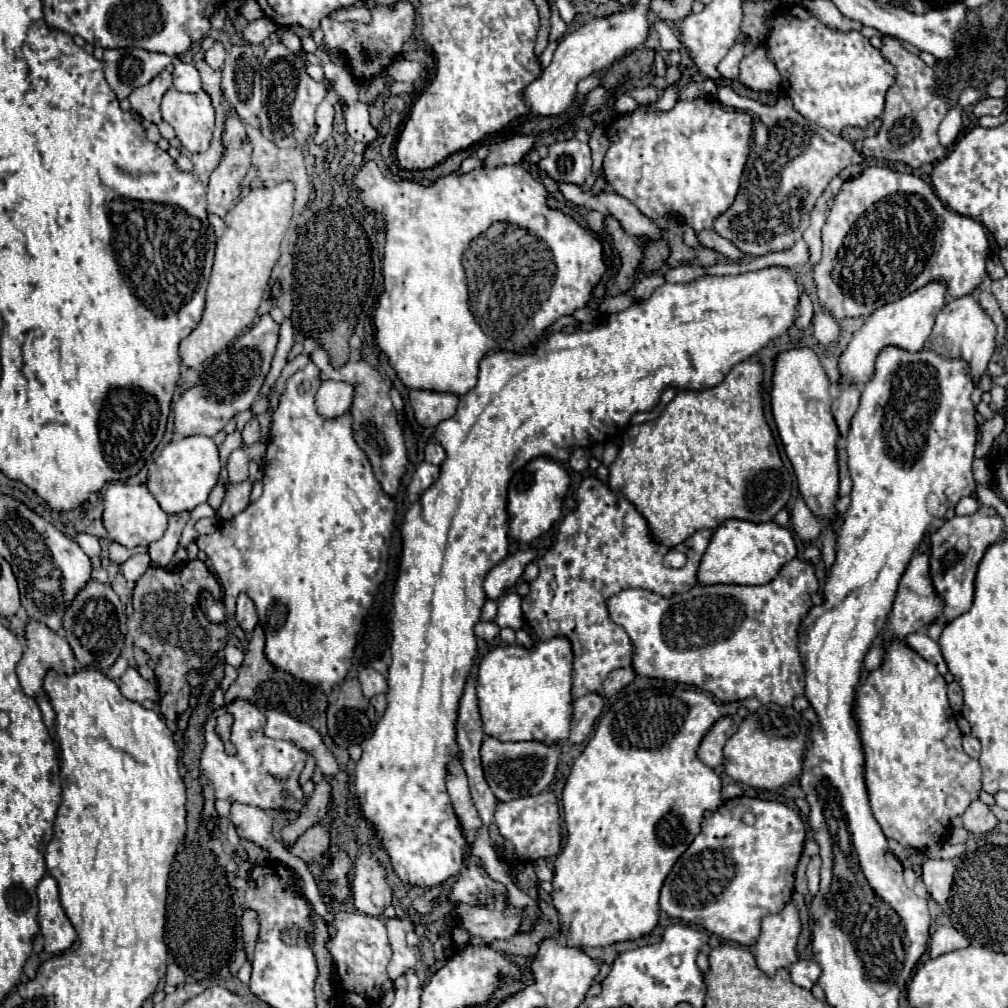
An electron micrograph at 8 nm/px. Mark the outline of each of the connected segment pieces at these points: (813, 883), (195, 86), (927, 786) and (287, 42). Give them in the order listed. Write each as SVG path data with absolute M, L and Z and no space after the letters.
M812 856L808 868L806 868L806 876L808 876L808 888L810 888L810 894L814 896L818 892L818 880L820 880L820 858L818 856Z
M176 60L174 62L174 88L180 92L198 92L200 90L200 74L194 64Z
M894 640L886 648L884 664L870 672L866 682L858 686L854 716L858 720L866 754L866 786L872 812L884 836L914 850L926 850L932 844L942 844L950 834L950 820L954 816L962 816L982 790L982 770L978 760L972 760L962 750L962 734L948 706L944 676L940 676L936 666L920 658L902 640Z
M278 26L278 28L276 28L276 34L282 34L282 44L284 44L290 52L294 52L294 54L300 52L300 38L298 38L292 30Z

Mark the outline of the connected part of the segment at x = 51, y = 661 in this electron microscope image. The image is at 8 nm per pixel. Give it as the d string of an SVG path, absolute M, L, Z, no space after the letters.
M28 620L26 626L24 626L24 636L26 636L26 650L24 650L24 656L22 660L18 662L18 680L24 688L24 692L28 696L36 696L36 694L44 694L44 688L42 688L42 682L44 682L44 674L52 668L52 670L58 670L62 674L72 674L74 672L74 666L76 666L76 658L74 658L74 652L70 648L70 644L66 642L64 636L60 636L58 632L50 630L46 624L42 622L36 622L36 620Z

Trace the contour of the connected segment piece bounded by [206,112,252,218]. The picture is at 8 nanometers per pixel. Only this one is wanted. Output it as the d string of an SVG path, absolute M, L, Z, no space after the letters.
M226 112L226 118L224 118L224 132L222 132L222 144L224 144L224 152L222 152L222 158L218 162L218 166L214 168L214 172L210 174L210 184L208 184L208 194L206 194L206 200L208 200L208 212L210 214L216 214L220 218L224 218L224 214L234 206L234 202L238 200L240 196L240 180L252 172L252 162L250 162L250 156L252 156L252 144L248 142L248 136L246 136L246 128L244 128L244 122L234 114L234 112Z

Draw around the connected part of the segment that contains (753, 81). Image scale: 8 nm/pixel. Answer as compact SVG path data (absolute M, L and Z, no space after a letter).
M758 46L742 58L738 80L752 90L774 90L780 86L780 72L766 56L766 50Z

